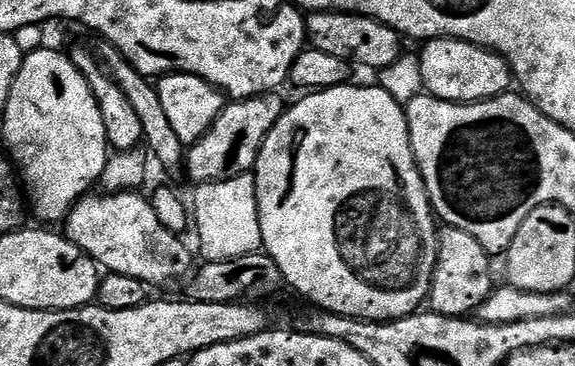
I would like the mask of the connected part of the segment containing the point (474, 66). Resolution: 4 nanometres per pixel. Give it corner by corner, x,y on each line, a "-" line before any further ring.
432,38
426,43
423,51
418,51
421,76
426,93
433,98
446,102
484,102
508,93
513,86
511,65
493,50
484,50
482,46
474,46
471,42
462,42
460,38

